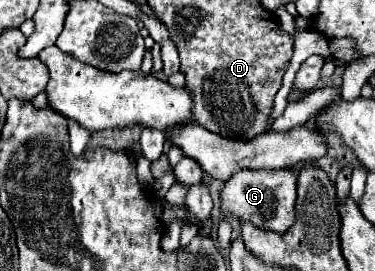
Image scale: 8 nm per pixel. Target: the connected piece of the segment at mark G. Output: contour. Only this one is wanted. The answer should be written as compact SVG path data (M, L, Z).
M244 169L234 173L222 183L220 191L224 217L248 221L264 231L284 233L294 223L294 201L296 201L296 173L292 169L282 171L256 171Z

